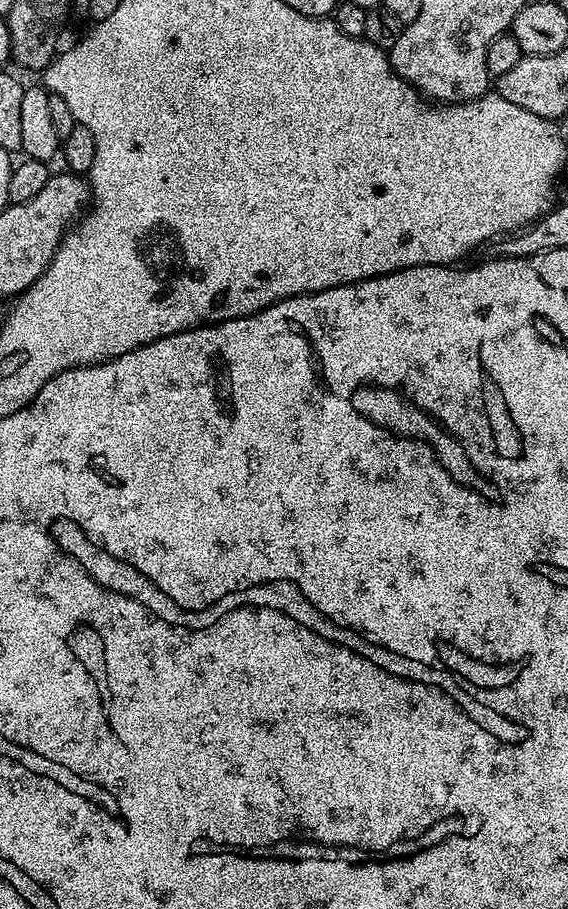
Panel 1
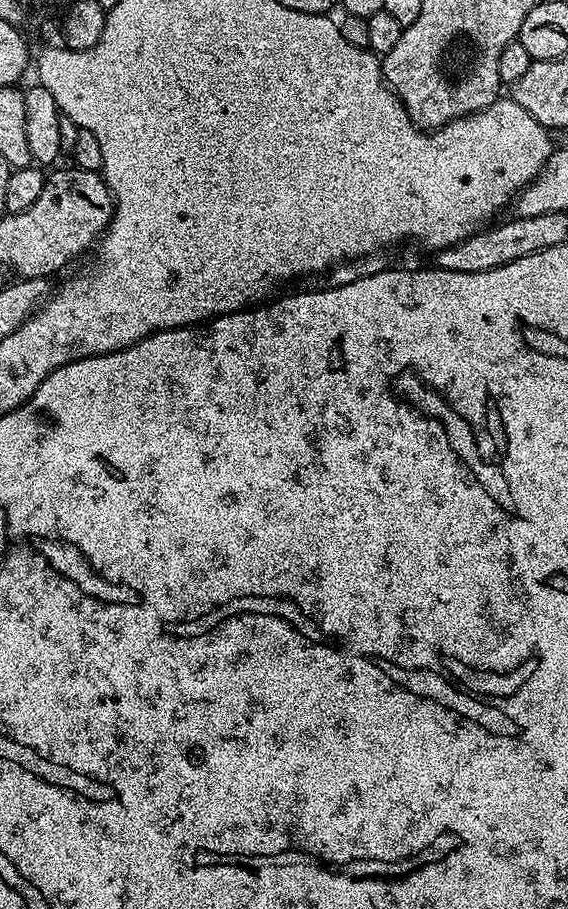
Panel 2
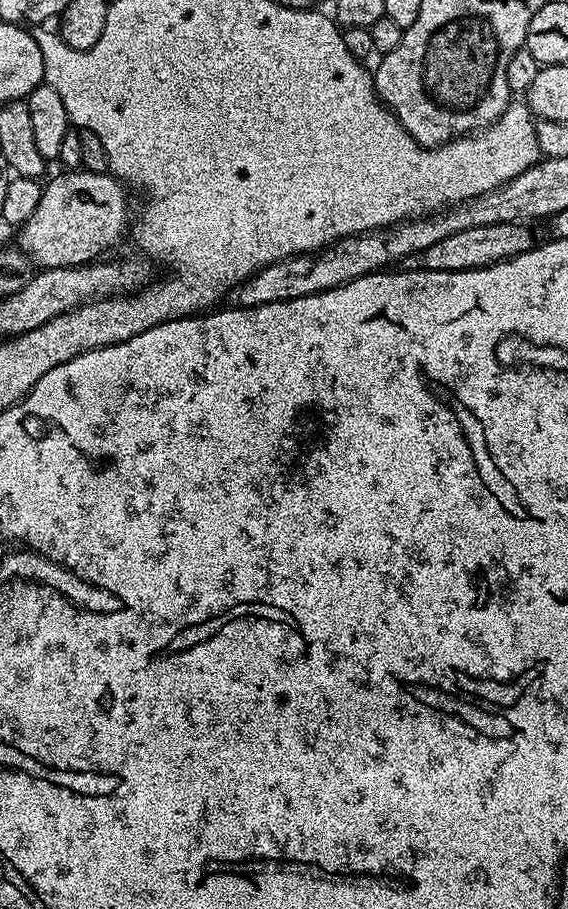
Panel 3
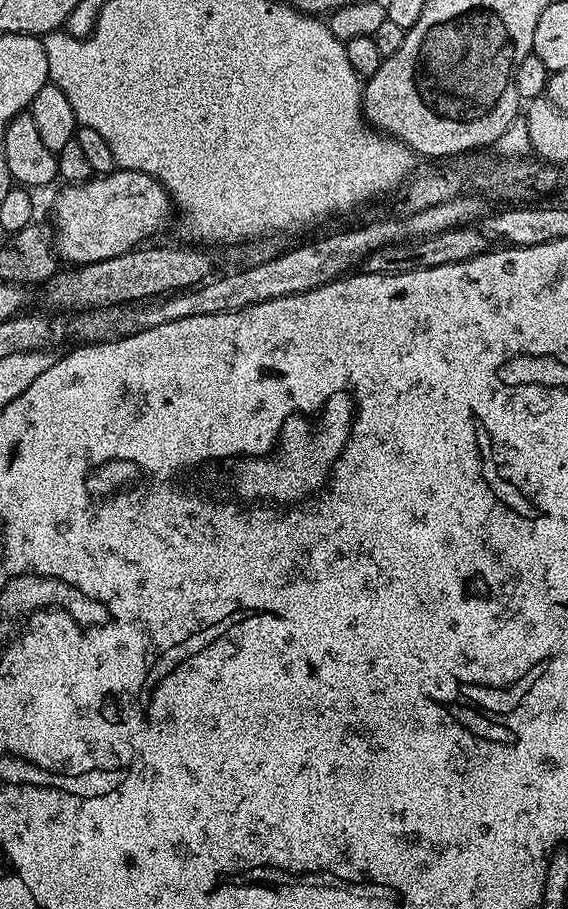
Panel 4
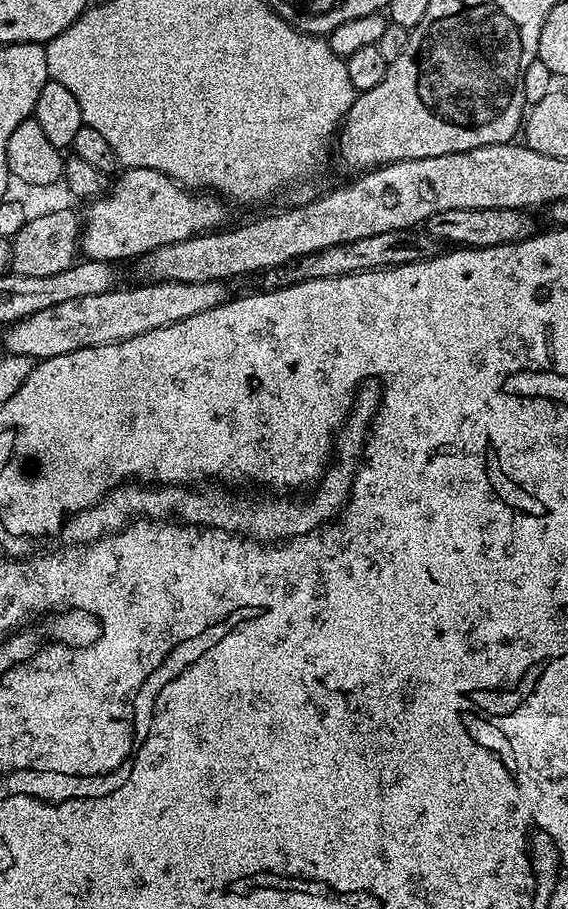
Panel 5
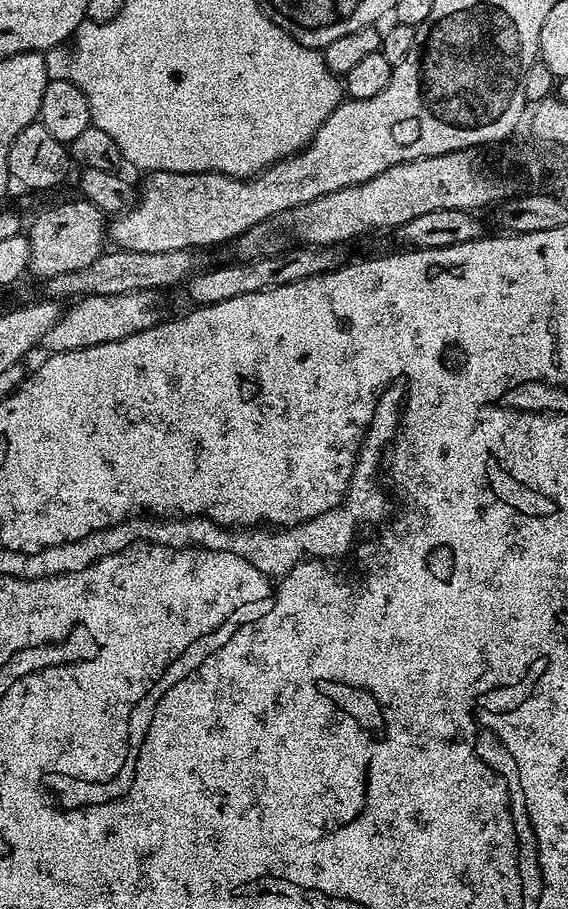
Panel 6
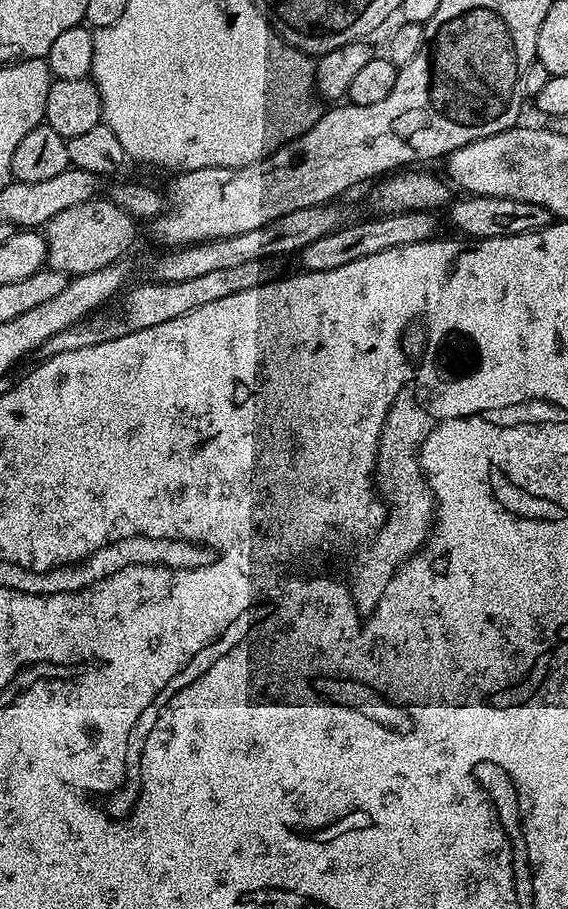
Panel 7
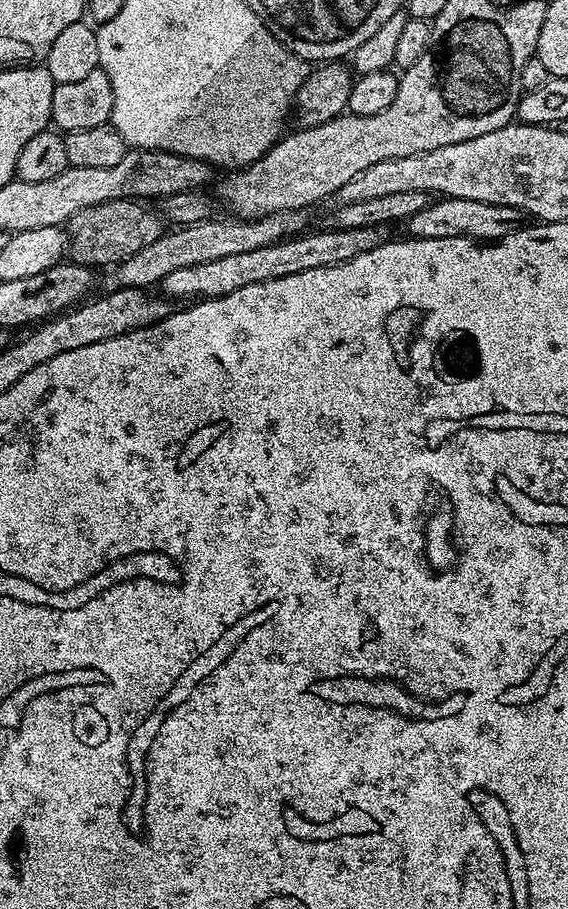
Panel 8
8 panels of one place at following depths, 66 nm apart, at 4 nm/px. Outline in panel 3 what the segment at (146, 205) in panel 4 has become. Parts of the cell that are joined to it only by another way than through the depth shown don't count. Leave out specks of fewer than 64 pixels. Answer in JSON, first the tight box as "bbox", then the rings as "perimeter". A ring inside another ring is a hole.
{"bbox":[18,170,130,268],"perimeter":[[[64,170],[61,171],[61,176],[53,178],[49,184],[45,183],[42,187],[42,198],[38,198],[38,210],[34,210],[34,214],[30,214],[30,218],[26,218],[24,224],[19,225],[18,232],[20,232],[20,241],[18,241],[18,247],[21,252],[25,252],[30,259],[32,259],[33,265],[40,268],[69,268],[70,266],[78,266],[79,264],[90,264],[101,259],[100,256],[107,248],[112,248],[120,240],[120,235],[125,235],[126,229],[130,224],[130,216],[128,220],[128,196],[125,185],[121,181],[117,180],[115,176],[108,172],[86,172],[83,170]]]}

